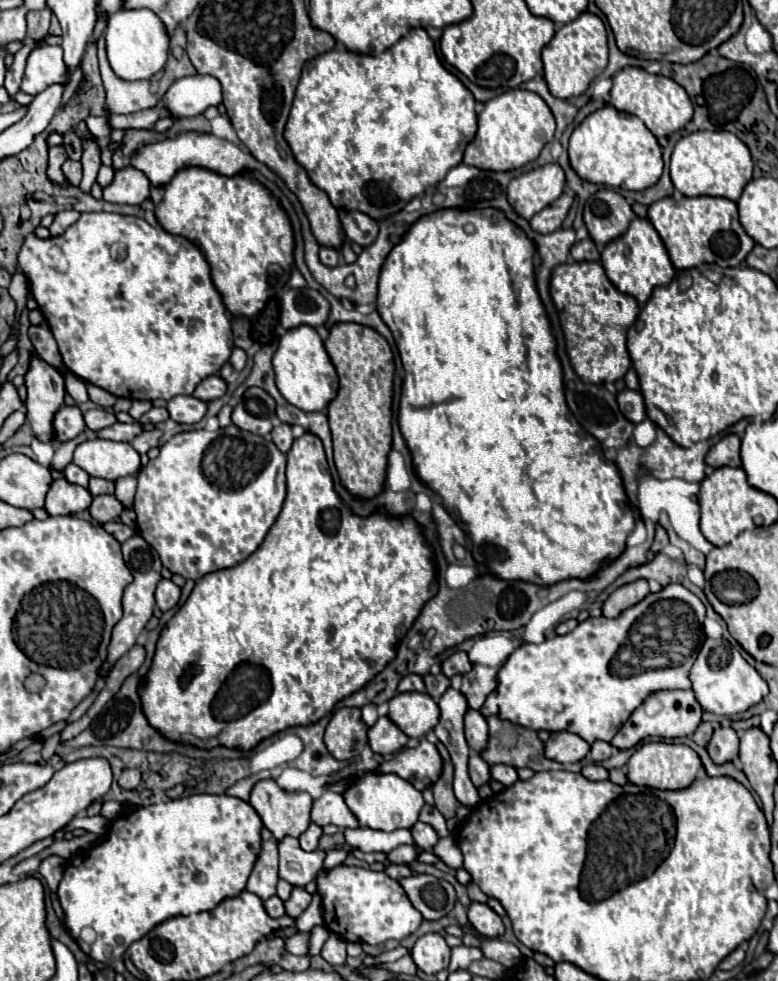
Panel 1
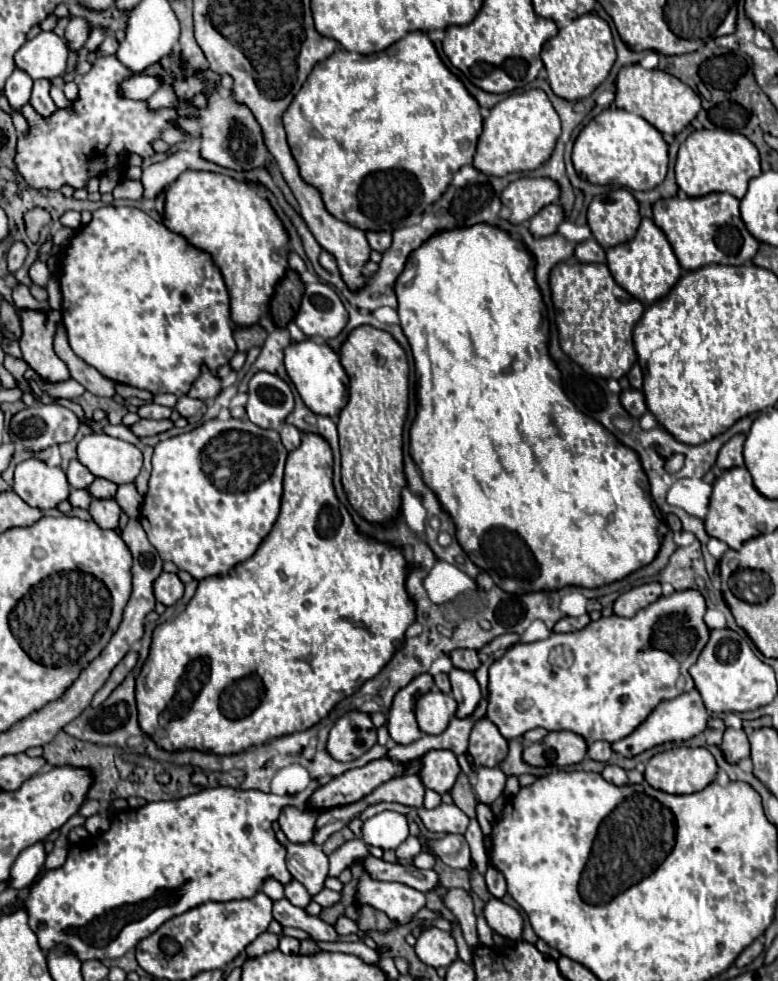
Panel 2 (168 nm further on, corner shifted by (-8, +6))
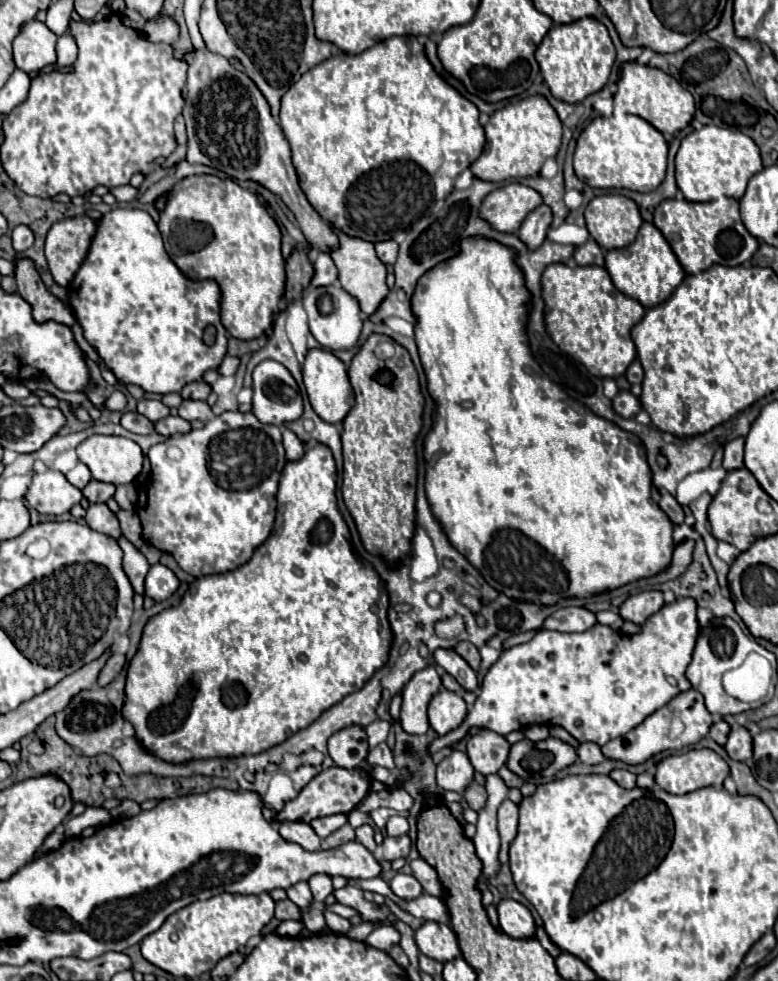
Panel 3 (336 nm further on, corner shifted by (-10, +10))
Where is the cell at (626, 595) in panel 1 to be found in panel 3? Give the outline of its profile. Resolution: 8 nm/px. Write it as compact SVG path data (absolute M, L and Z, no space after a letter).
M643 591L637 595L631 595L621 607L619 607L619 615L627 621L633 621L637 625L645 623L645 619L649 615L653 615L655 611L659 611L665 605L663 601L663 593L661 591Z

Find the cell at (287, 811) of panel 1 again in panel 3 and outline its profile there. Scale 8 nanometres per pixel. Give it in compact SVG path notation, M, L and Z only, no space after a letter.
M281 821L279 823L279 833L283 839L299 843L307 851L319 851L321 849L321 839L313 831L309 823L303 821Z

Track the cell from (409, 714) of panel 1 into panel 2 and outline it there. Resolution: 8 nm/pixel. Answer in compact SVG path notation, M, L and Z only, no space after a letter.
M441 691L425 693L415 705L415 715L421 731L431 735L443 733L455 711L457 711L457 701Z

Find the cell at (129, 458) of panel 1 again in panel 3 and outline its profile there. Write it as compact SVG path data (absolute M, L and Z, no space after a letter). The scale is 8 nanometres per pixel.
M91 435L77 447L79 461L85 463L93 479L123 485L133 483L143 467L141 447L115 435Z

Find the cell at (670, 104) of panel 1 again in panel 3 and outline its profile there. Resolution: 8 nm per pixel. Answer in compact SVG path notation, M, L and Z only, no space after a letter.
M635 61L623 63L621 79L617 83L617 93L613 95L613 101L617 113L639 115L661 133L671 133L671 135L685 129L695 115L695 101L691 99L691 93L687 89L683 89L675 79L671 79L671 75L663 73L661 69L639 65Z

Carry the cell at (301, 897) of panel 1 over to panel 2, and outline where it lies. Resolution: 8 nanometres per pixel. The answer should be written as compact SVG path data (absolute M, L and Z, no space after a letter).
M323 889L321 893L317 893L317 895L313 897L313 901L317 901L321 907L331 907L331 905L335 905L337 901L341 901L341 893L331 891L331 889Z

